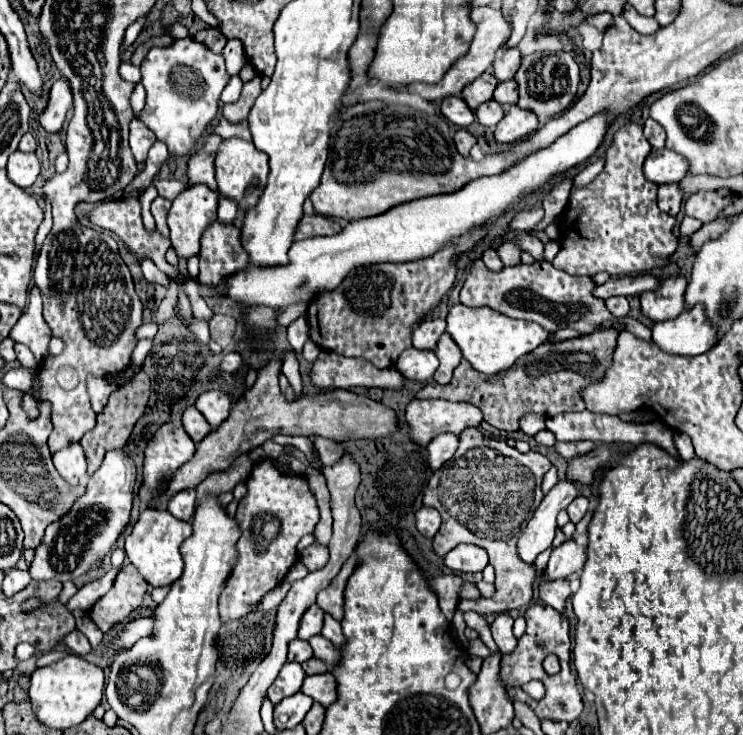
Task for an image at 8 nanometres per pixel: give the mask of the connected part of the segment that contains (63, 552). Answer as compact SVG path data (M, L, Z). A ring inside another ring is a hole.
M110 450L104 456L102 466L90 476L86 492L74 502L68 514L46 528L46 534L36 548L36 556L30 564L34 580L74 580L98 562L102 562L114 548L122 528L130 520L132 492L136 484L136 466L124 454L124 450Z

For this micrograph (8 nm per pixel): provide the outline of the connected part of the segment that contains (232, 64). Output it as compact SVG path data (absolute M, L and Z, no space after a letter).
M228 40L222 56L226 60L226 68L230 70L230 76L236 76L242 70L242 66L246 64L244 46L240 44L240 40Z

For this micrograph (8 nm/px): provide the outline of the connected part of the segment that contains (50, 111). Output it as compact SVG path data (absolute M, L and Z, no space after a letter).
M60 78L60 80L54 82L54 86L50 90L48 108L40 116L42 126L48 132L60 132L62 126L64 126L64 120L66 120L66 116L68 116L68 112L72 108L74 108L74 104L72 104L72 88L70 88L70 82L66 78Z

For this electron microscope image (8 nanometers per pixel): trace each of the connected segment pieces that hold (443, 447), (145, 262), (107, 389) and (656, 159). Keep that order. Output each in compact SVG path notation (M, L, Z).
M440 434L436 436L430 444L428 444L428 460L430 460L430 466L432 470L438 470L444 462L448 462L454 452L458 450L458 444L460 444L460 436L456 434Z
M146 256L142 258L142 272L144 272L144 278L152 284L162 284L162 286L168 286L168 276L164 272L160 272L156 268L156 264Z
M92 374L86 378L86 386L88 386L90 400L92 400L92 410L98 414L104 408L108 396L116 390L116 386L110 384L106 378L98 378L98 376L92 376Z
M654 150L644 160L644 176L654 184L674 184L682 180L684 174L686 174L686 158L676 152Z

